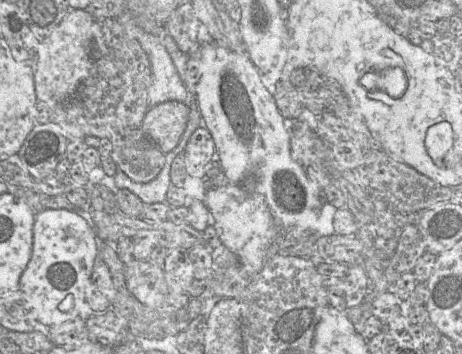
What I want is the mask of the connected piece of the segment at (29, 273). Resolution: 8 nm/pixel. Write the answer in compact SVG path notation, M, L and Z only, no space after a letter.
M46 209L35 213L31 258L19 279L19 289L27 296L39 327L46 330L80 318L81 304L85 301L94 311L108 310L113 303L113 282L108 267L100 258L100 241L89 212L81 209Z

